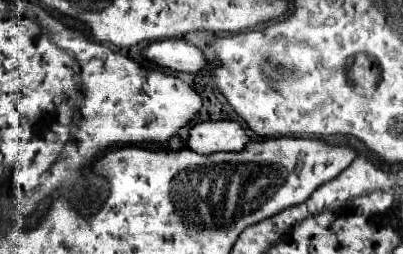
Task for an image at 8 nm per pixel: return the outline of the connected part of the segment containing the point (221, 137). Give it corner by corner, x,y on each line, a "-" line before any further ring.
217,120
217,122
199,122
189,132
189,148
199,154
213,152
241,152
251,138
239,126
239,122

